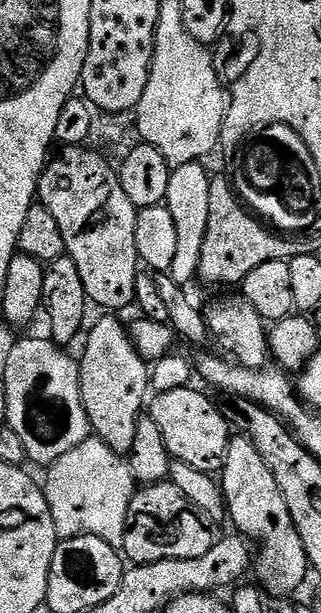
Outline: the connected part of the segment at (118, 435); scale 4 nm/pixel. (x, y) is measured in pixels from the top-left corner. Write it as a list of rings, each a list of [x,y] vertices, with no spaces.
[[[105,314],[88,329],[84,337],[85,349],[79,355],[83,410],[87,410],[92,435],[98,436],[111,450],[128,457],[135,443],[135,422],[143,415],[151,392],[150,365],[139,353],[130,336],[130,329],[116,320],[116,315]]]

